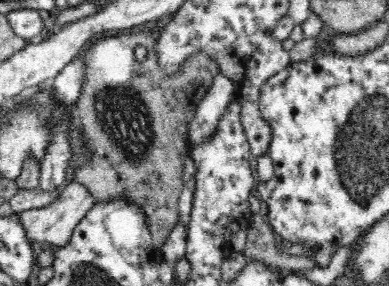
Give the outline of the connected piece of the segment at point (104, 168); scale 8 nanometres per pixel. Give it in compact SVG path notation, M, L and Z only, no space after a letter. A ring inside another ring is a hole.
M151 21L133 27L130 29L124 29L122 33L119 32L107 32L103 33L103 38L97 39L96 43L93 43L85 51L83 57L83 85L81 85L81 93L78 100L79 103L79 122L83 124L83 134L85 134L85 140L87 140L87 146L94 151L93 161L89 165L85 165L81 171L75 173L75 182L83 184L90 190L97 201L107 201L109 199L115 199L115 197L126 197L130 199L132 203L138 205L147 216L148 228L151 231L151 236L156 248L162 249L163 245L167 242L169 235L177 221L179 221L178 203L183 189L183 155L185 155L184 149L188 145L188 130L189 121L193 117L196 107L199 106L199 102L203 101L204 94L211 85L213 85L213 77L217 75L217 65L212 60L210 55L207 55L204 51L197 51L194 55L188 56L186 61L181 63L179 71L175 75L168 75L160 69L158 65L158 59L156 56L156 41L160 36L159 29L163 29L163 25L167 25L167 21ZM139 45L143 45L143 49L147 49L147 57L143 57L143 61L137 61L135 58L135 49L139 49Z

